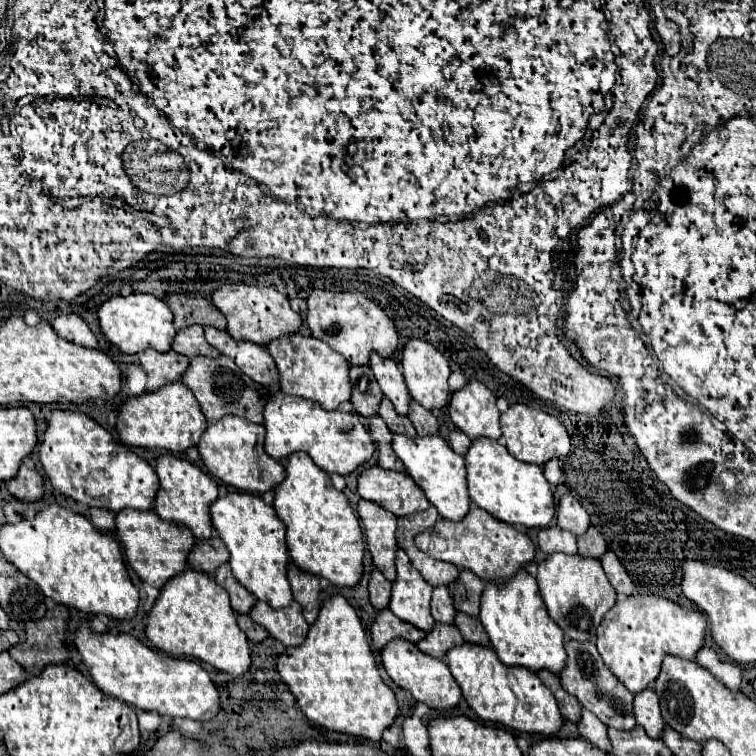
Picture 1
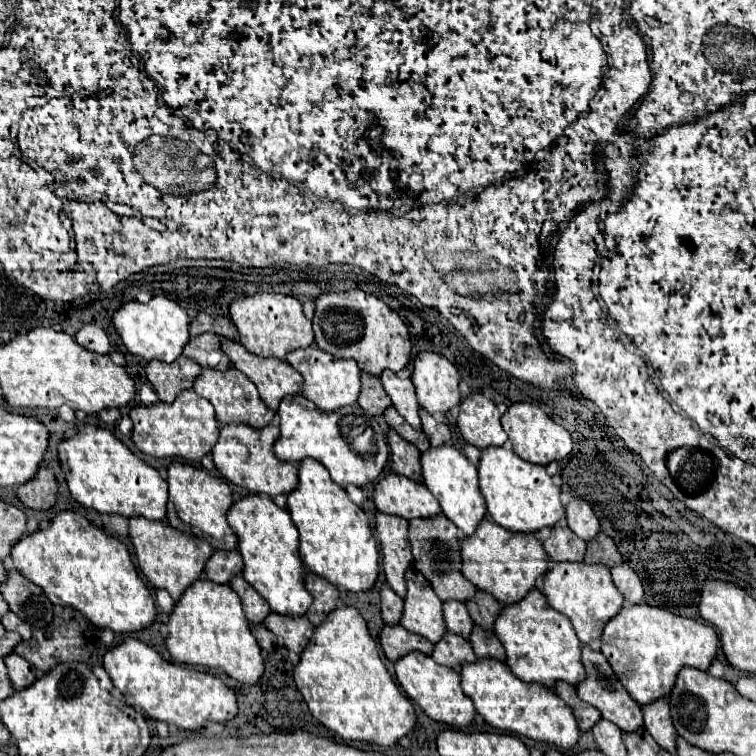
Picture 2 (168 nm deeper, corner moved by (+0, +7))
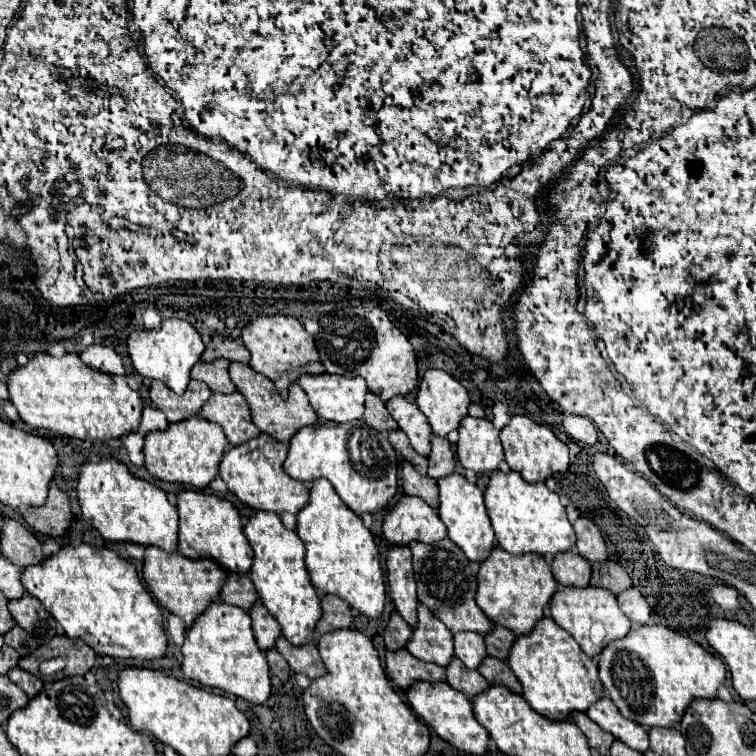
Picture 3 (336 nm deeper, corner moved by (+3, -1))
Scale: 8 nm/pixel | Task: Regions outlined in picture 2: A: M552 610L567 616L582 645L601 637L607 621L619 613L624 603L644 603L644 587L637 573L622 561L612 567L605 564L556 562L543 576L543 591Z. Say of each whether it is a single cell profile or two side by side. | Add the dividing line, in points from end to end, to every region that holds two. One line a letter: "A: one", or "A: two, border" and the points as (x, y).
A: two, border (610, 567), (609, 573), (613, 585), (625, 601)

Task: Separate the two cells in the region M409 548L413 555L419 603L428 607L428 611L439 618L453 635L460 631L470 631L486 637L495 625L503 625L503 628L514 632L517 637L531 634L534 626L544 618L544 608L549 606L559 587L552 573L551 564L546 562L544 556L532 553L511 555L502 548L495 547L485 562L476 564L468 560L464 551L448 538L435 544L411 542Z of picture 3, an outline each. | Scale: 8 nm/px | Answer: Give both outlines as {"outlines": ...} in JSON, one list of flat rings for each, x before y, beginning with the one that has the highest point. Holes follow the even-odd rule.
{"outlines":[[[448,538,435,544,411,542,409,548,413,555,419,603,428,607,428,611,439,618,453,635,460,631,470,631,486,637,495,625,484,615,476,602,477,571,480,565,468,560,464,551]],[[495,547,477,571,476,602,484,615,494,625,503,625,516,636,531,634,534,626,544,618,544,608,549,606,559,587,554,578,551,564,544,556,511,555,502,548]]]}

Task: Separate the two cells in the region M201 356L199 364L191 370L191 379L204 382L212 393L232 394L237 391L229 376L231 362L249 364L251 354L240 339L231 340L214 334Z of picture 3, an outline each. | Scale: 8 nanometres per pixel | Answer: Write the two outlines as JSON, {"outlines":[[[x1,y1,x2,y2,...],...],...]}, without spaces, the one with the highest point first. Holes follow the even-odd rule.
{"outlines":[[[214,334,212,339,201,356,201,361,204,363,212,363,216,359,225,359,229,362,242,362,249,364,251,354,246,346,243,346,240,339,231,340,225,336]],[[216,359,212,363,195,364,191,370,191,379,204,382,212,393,232,394,237,391,229,376,231,362,225,359]]]}

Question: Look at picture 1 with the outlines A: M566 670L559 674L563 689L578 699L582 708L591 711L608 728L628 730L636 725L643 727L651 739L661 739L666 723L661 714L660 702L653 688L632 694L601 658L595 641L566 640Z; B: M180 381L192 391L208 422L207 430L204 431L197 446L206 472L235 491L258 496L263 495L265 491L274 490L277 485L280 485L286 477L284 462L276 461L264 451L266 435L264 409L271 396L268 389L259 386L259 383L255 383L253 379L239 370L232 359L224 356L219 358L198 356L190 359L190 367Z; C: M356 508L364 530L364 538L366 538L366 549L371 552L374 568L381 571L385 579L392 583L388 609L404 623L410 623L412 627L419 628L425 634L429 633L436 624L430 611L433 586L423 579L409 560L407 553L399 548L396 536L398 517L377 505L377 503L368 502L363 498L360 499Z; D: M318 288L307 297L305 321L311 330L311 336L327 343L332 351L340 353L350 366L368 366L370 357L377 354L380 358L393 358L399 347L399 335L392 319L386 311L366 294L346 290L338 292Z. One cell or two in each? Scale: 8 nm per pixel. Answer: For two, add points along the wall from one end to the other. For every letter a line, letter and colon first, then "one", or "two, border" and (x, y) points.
A: two, border (634, 694), (632, 711), (634, 719), (638, 724)
B: two, border (208, 423), (215, 422), (228, 414), (234, 414), (263, 425)
C: two, border (399, 548), (395, 553), (395, 580), (392, 584)
D: one

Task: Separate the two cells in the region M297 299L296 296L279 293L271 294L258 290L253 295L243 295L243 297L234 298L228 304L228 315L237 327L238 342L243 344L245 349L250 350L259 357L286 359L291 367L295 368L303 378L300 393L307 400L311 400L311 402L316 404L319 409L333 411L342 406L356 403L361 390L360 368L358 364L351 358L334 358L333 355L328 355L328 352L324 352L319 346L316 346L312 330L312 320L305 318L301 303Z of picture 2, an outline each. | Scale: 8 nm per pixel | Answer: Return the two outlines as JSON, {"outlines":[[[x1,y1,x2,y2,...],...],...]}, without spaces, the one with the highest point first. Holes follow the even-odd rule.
{"outlines":[[[256,291,253,295,234,298,228,304,228,315,237,327,238,342,259,357,286,359,288,352,310,347,314,342,312,320,305,318,296,296]],[[312,344,310,347,297,348,288,352,286,361,303,378,300,392,302,396,311,400,319,409,333,411,342,406,356,403,361,390,361,381,360,368,355,360,334,358,316,344]]]}

